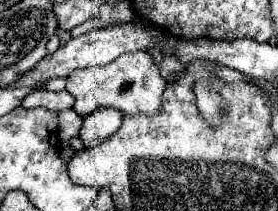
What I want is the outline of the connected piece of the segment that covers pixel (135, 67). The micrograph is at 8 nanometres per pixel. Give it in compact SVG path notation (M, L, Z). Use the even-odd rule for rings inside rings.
M127 52L105 66L91 66L75 70L67 78L67 92L75 96L73 110L85 118L97 108L115 108L125 116L155 116L161 110L161 96L167 80L159 72L159 64L149 52Z

